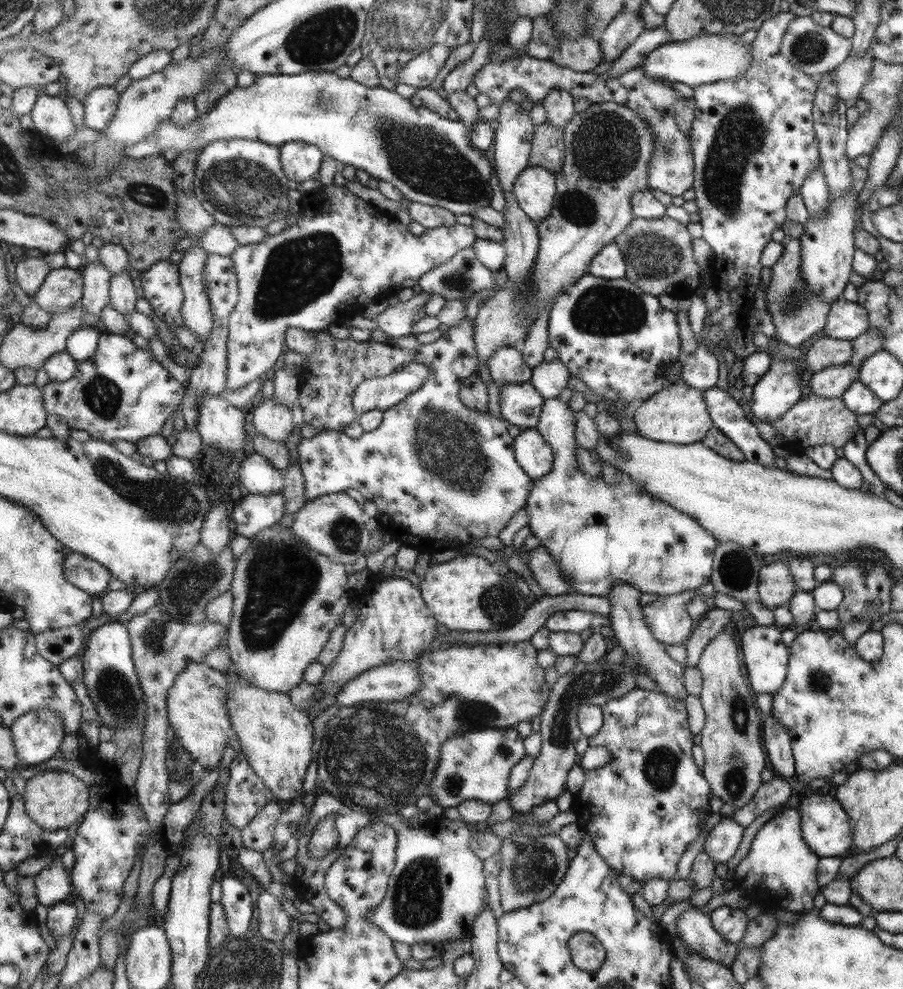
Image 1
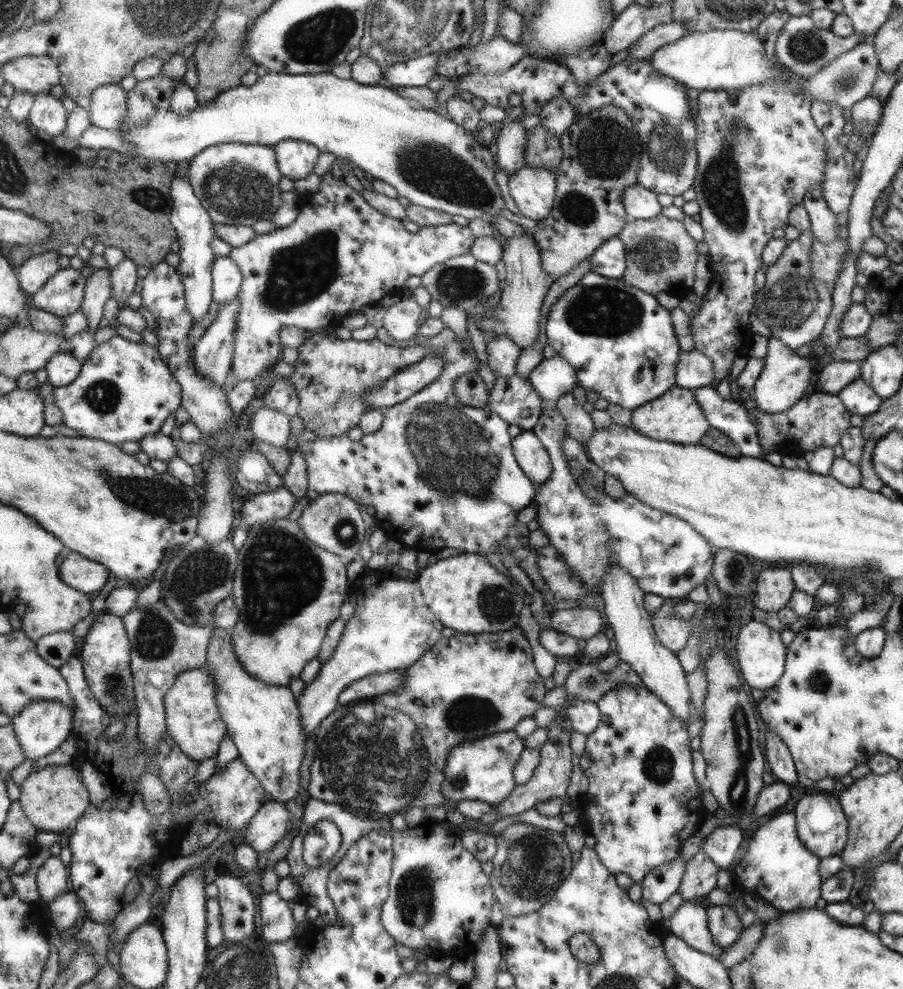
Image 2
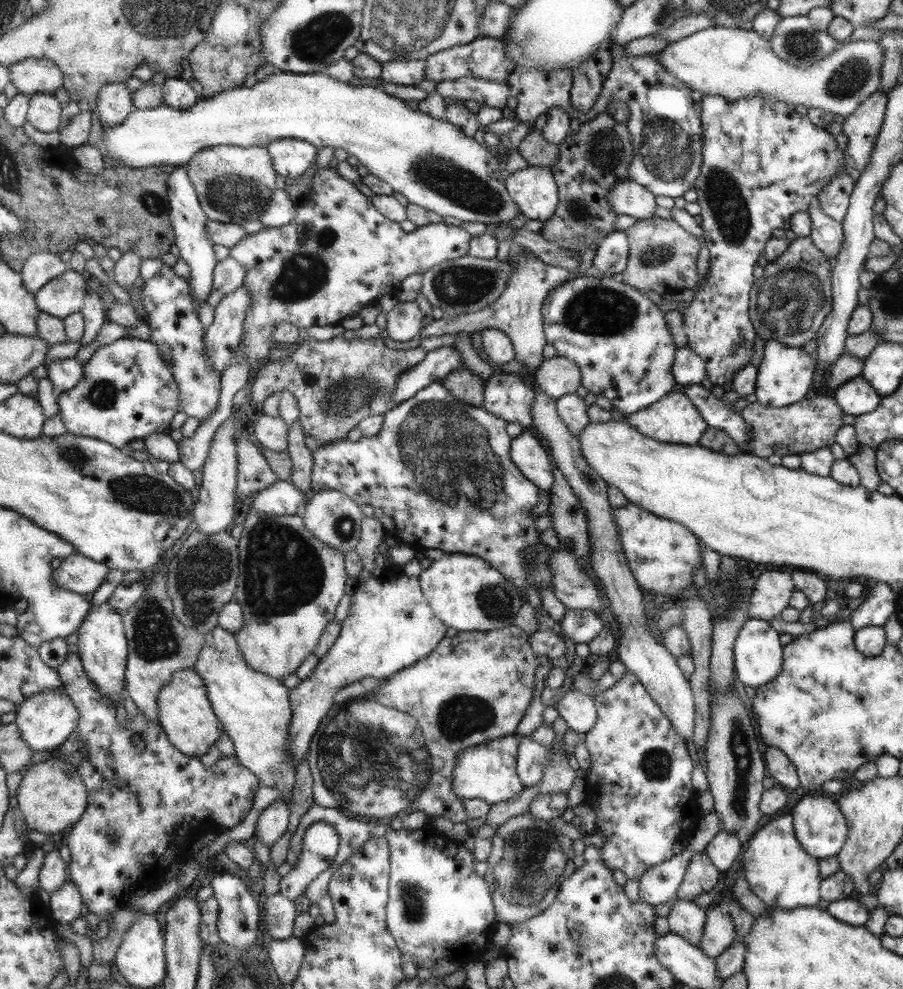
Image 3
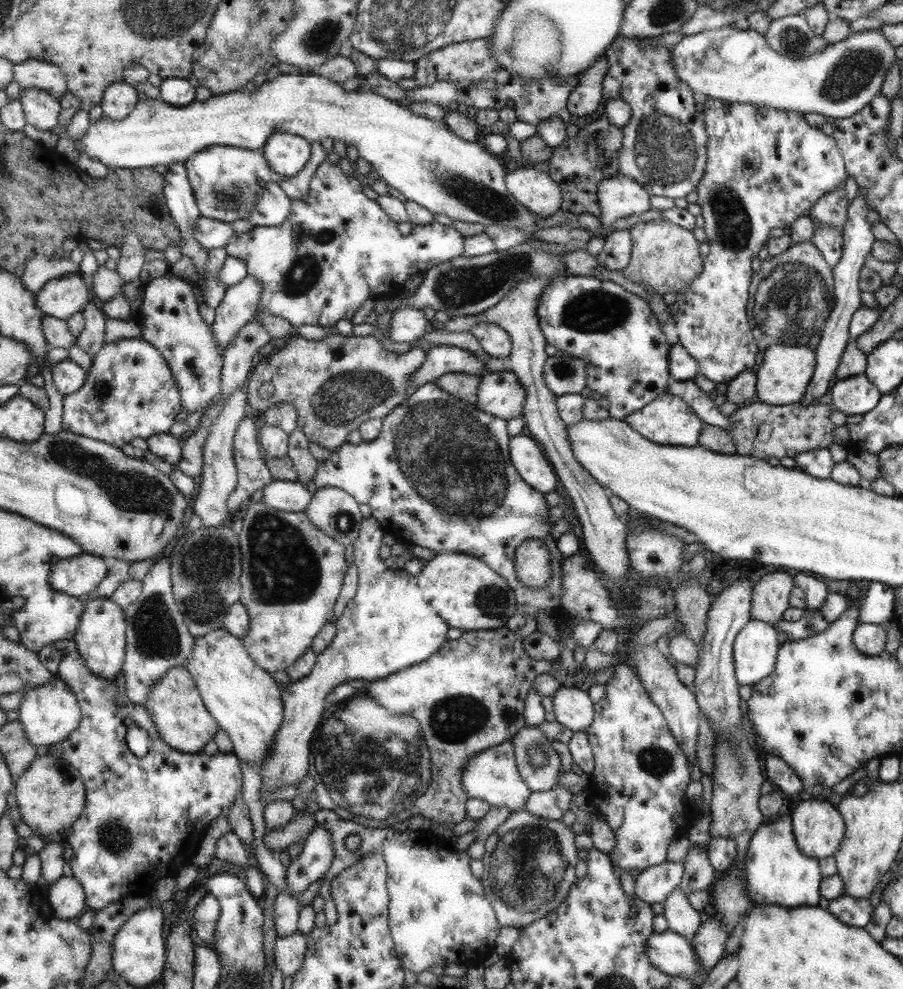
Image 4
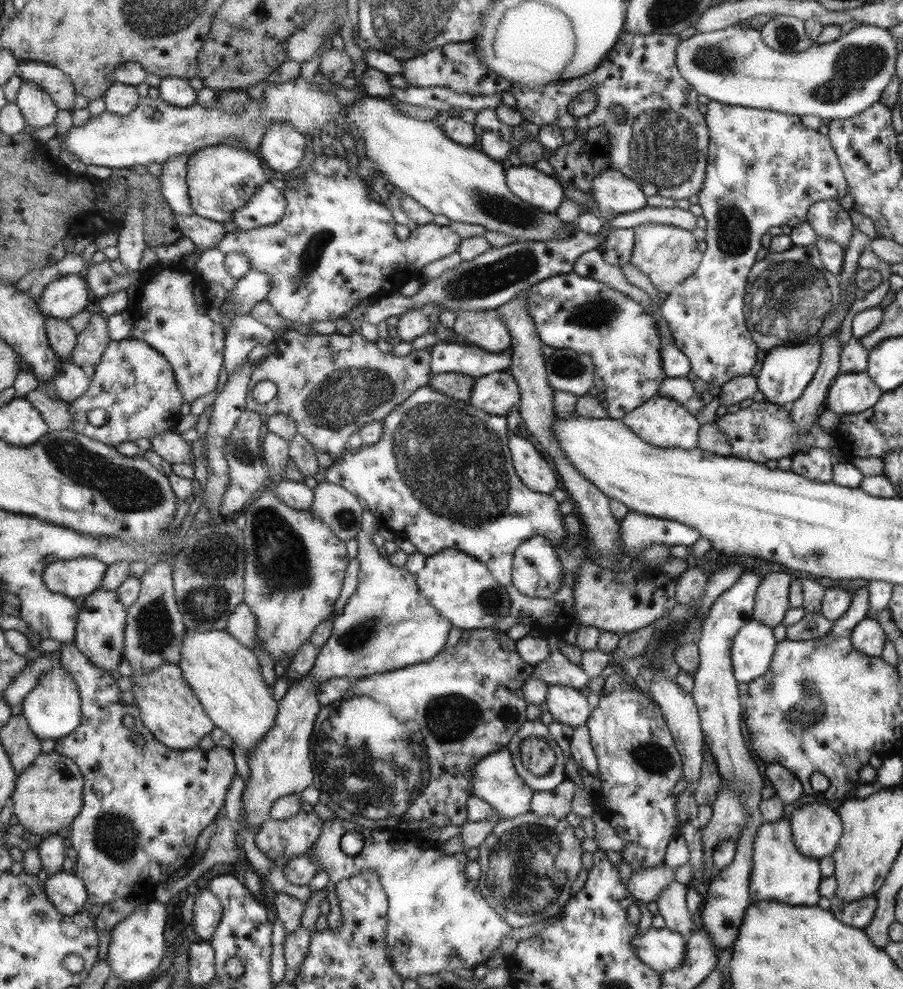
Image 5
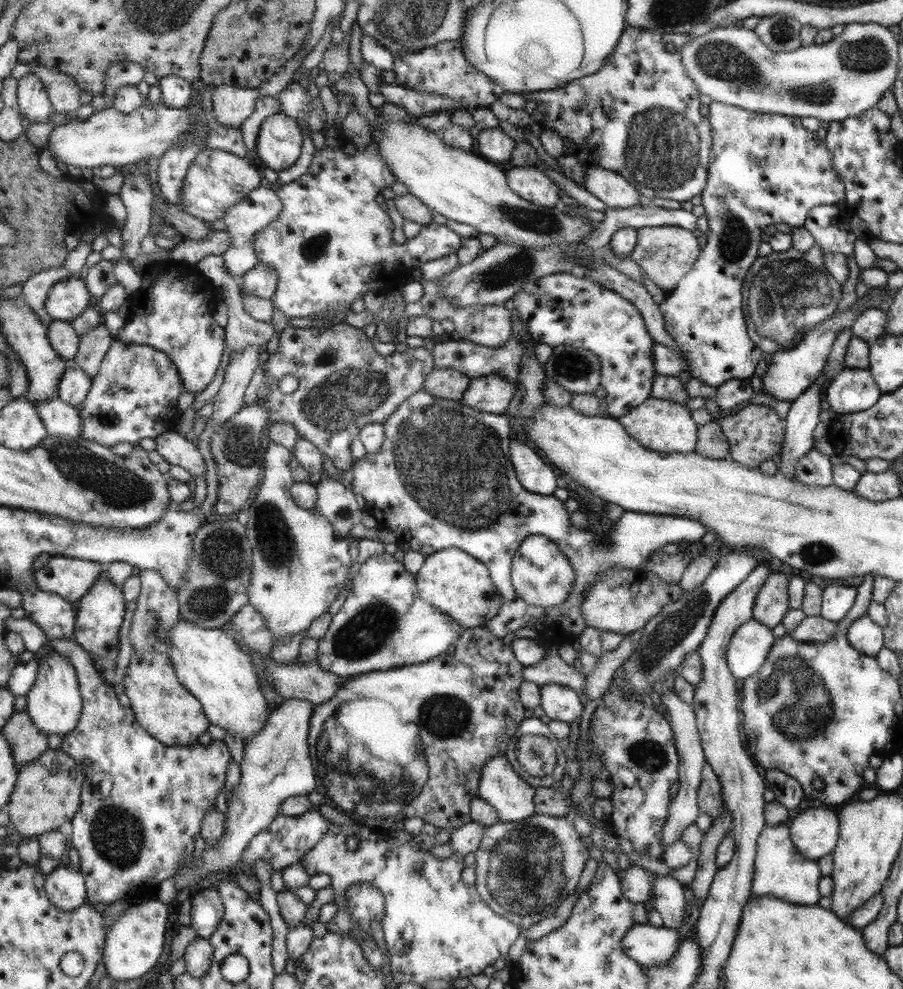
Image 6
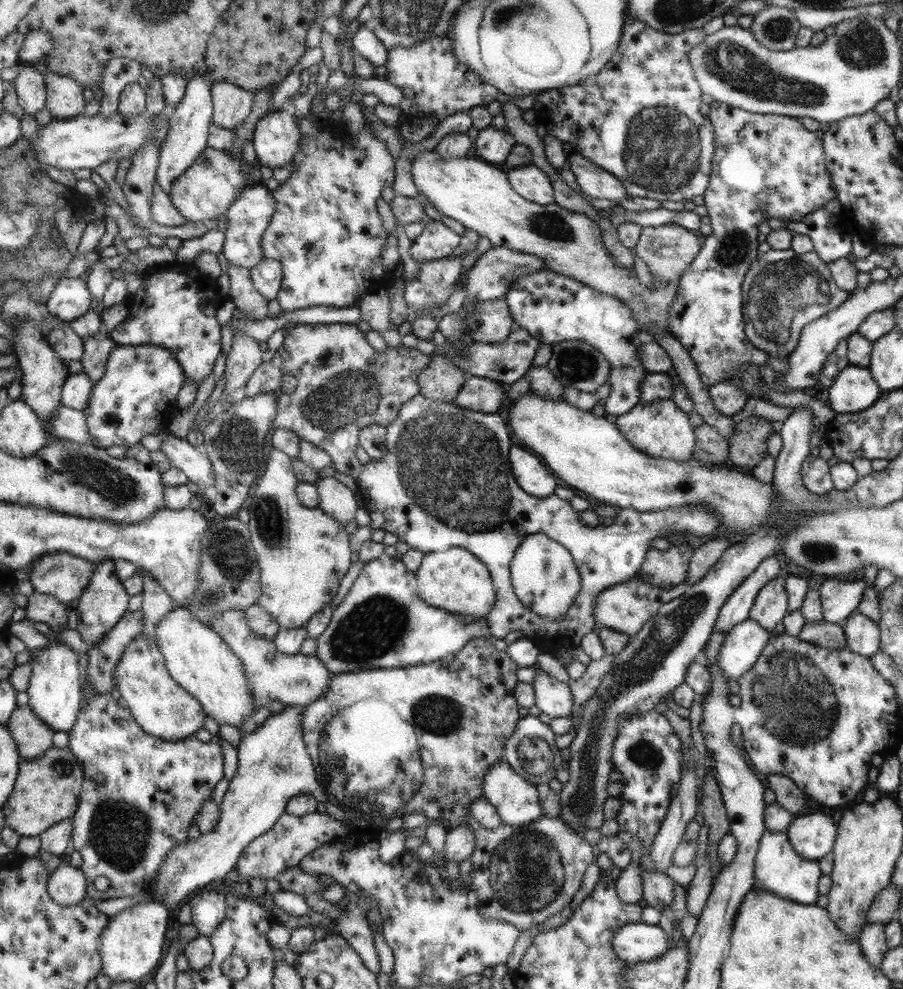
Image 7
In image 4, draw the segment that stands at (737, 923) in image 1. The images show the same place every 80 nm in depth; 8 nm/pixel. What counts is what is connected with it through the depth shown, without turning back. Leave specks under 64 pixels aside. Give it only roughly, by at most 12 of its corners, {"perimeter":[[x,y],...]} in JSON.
{"perimeter":[[704,917],[691,944],[702,972],[722,958],[729,935]]}

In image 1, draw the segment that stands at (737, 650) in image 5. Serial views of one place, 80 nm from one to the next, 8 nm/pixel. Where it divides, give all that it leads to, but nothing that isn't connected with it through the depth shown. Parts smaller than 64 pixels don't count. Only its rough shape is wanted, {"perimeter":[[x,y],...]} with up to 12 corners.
{"perimeter":[[777,626],[746,628],[738,646],[751,690],[787,676]]}

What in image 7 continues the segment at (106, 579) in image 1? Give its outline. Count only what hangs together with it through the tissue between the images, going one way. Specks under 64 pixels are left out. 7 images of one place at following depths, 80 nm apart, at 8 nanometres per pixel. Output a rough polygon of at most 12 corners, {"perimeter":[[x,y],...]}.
{"perimeter":[[42,554],[28,580],[67,605],[88,588],[96,563]]}

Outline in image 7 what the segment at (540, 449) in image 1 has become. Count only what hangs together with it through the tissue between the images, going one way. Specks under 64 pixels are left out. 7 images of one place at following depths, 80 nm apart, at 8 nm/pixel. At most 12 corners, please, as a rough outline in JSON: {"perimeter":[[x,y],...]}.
{"perimeter":[[509,448],[516,483],[545,498],[557,486],[553,474],[529,452]]}

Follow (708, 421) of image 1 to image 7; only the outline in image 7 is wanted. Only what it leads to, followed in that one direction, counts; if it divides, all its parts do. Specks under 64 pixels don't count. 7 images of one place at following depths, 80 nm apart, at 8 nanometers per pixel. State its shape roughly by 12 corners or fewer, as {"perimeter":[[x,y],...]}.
{"perimeter":[[669,400],[615,420],[647,457],[689,461],[693,426]]}

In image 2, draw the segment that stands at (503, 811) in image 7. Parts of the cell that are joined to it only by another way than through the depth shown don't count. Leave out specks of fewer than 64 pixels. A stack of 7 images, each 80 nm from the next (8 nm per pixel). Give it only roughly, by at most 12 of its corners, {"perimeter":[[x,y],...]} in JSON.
{"perimeter":[[513,731],[450,748],[441,783],[460,800],[503,802],[517,786]]}

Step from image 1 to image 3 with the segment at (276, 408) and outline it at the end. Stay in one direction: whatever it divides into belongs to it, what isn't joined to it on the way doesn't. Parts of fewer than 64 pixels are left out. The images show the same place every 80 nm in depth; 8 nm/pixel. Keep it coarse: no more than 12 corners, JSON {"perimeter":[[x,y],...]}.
{"perimeter":[[262,414],[254,434],[263,448],[288,452],[290,427]]}

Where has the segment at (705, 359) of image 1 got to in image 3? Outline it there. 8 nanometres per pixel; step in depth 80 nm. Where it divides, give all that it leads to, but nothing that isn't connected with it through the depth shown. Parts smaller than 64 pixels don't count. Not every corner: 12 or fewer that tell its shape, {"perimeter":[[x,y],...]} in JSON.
{"perimeter":[[687,346],[675,349],[676,387],[700,384],[704,362]]}

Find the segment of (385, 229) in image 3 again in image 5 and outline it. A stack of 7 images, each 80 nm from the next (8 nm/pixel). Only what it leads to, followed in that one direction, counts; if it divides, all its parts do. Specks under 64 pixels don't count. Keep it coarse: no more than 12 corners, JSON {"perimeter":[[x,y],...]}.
{"perimeter":[[319,155],[265,233],[213,248],[265,271],[285,319],[337,320],[457,252],[393,234],[381,167]]}

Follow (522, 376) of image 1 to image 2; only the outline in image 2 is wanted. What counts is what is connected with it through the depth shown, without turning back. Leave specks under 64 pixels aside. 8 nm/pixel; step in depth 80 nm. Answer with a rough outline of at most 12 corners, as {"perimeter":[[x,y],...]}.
{"perimeter":[[507,336],[487,339],[487,366],[495,377],[516,375],[520,348]]}

